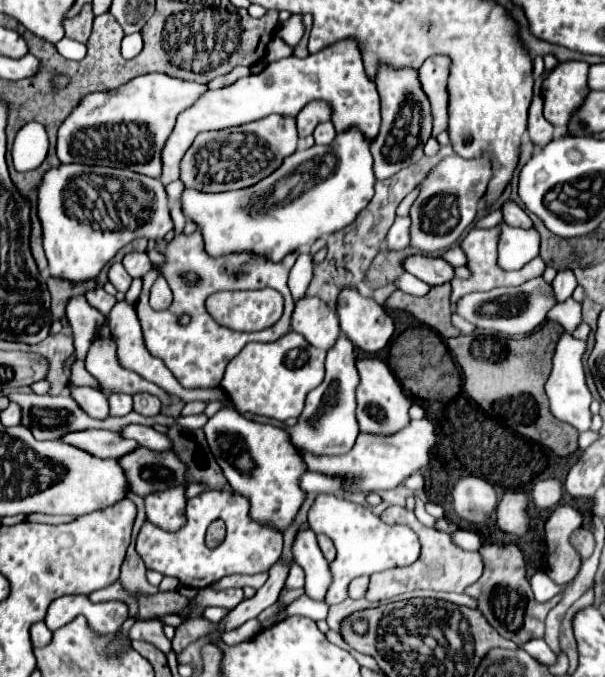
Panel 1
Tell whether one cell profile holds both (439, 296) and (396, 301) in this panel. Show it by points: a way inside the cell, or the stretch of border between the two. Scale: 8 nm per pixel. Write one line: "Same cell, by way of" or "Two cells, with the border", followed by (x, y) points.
Same cell, by way of (411, 301)

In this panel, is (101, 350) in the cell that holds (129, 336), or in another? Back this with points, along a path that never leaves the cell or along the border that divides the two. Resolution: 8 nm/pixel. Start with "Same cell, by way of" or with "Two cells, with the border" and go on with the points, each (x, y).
Two cells, with the border (111, 337), (116, 344), (116, 355), (119, 364), (124, 369), (129, 369), (140, 377), (155, 383), (171, 396)

